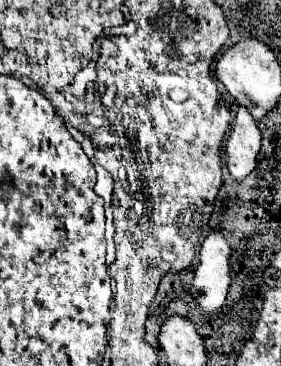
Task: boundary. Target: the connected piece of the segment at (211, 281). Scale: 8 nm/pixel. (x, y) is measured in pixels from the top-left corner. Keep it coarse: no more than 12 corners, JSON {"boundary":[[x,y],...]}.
{"boundary":[[222,230],[202,244],[192,294],[206,314],[230,288],[230,244]]}

